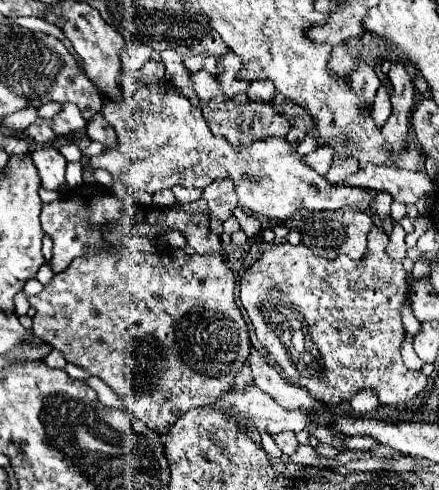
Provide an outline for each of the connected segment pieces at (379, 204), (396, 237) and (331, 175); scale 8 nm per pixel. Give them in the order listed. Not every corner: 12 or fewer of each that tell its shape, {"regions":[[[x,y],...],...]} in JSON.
{"regions":[[[389,193],[375,197],[375,211],[381,223],[389,219],[389,207],[393,203]],[[393,225],[387,255],[395,261],[405,259],[405,229]],[[333,161],[325,179],[341,181],[345,175],[359,171],[353,161]]]}

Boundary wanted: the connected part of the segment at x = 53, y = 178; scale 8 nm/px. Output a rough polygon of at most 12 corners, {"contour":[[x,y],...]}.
{"contour":[[55,147],[33,149],[45,189],[65,183],[65,157]]}

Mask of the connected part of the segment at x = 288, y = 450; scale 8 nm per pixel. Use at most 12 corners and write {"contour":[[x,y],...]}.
{"contour":[[283,431],[271,435],[285,455],[297,449],[295,433]]}

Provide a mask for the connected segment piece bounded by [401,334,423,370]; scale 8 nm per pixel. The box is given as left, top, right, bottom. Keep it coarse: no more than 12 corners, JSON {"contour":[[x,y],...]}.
{"contour":[[406,334],[401,345],[405,365],[420,370],[423,362],[415,353],[414,339]]}

